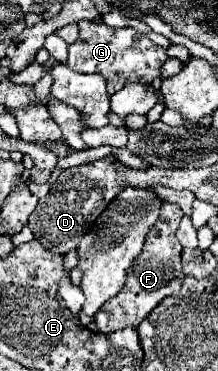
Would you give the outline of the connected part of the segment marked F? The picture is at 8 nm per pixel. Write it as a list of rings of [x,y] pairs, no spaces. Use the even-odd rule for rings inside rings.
[[[162,202],[160,208],[160,218],[158,222],[150,228],[146,242],[144,242],[144,250],[142,254],[136,258],[136,262],[132,262],[132,266],[128,268],[126,274],[126,282],[120,290],[120,294],[116,294],[116,298],[112,298],[112,302],[106,302],[100,308],[100,314],[96,314],[96,326],[100,332],[116,332],[128,326],[138,326],[166,296],[174,294],[180,290],[182,280],[184,280],[184,272],[182,272],[182,244],[176,240],[176,230],[180,226],[182,220],[182,210],[178,204],[174,202]]]

